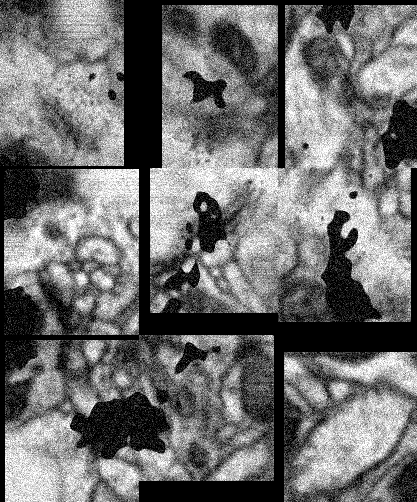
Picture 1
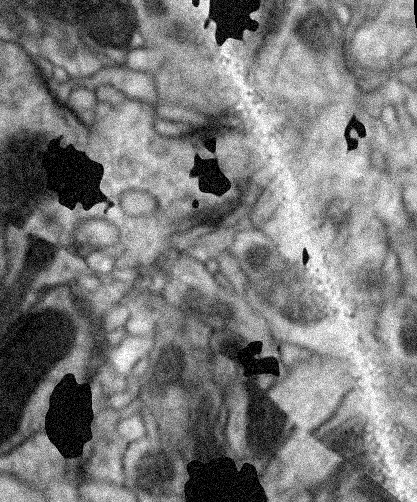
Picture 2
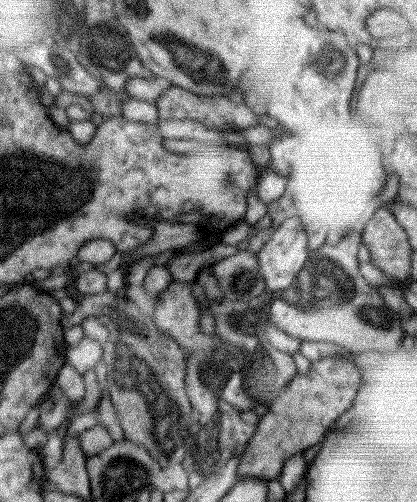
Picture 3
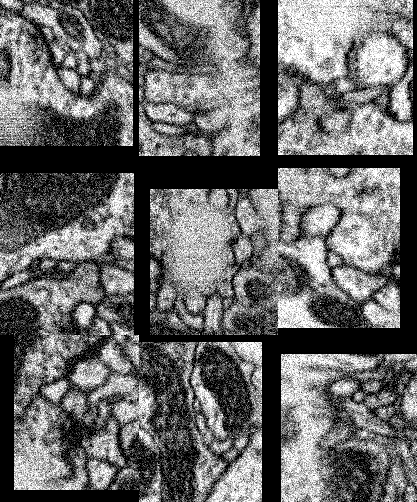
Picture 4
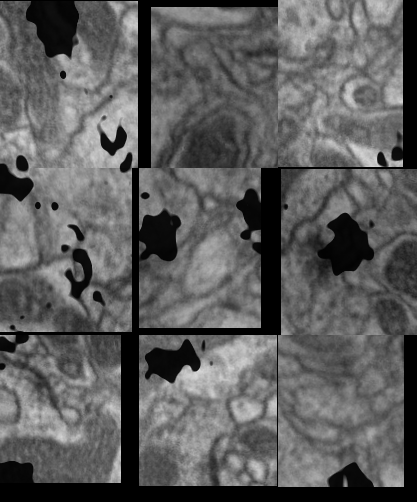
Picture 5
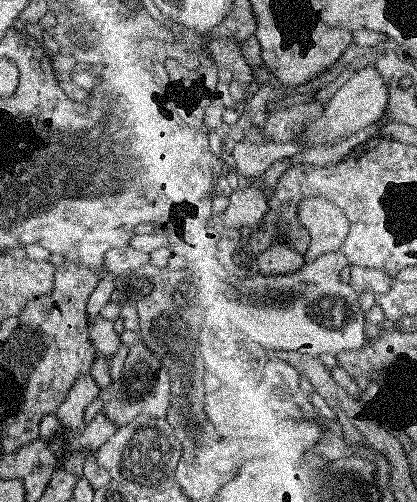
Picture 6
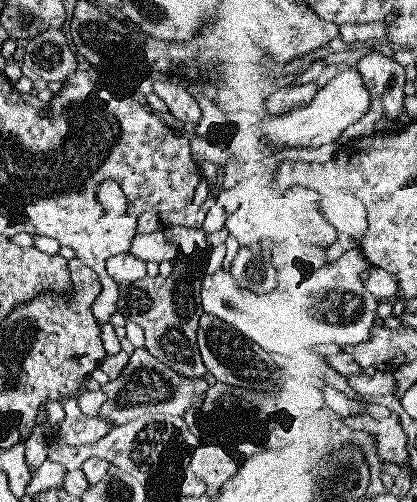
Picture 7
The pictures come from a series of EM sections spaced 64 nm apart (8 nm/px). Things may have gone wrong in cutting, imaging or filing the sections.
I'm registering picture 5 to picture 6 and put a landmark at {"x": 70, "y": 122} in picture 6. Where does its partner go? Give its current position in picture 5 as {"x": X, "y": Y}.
{"x": 68, "y": 438}

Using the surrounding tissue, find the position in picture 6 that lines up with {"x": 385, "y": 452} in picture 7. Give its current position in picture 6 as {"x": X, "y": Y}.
{"x": 385, "y": 482}

